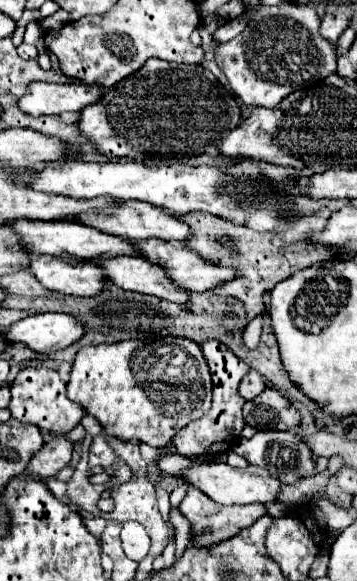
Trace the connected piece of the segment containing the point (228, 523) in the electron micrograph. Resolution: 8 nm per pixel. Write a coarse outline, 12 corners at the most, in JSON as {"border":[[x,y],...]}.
{"border":[[188,488],[180,512],[192,546],[236,536],[266,514],[264,504],[222,506]]}

